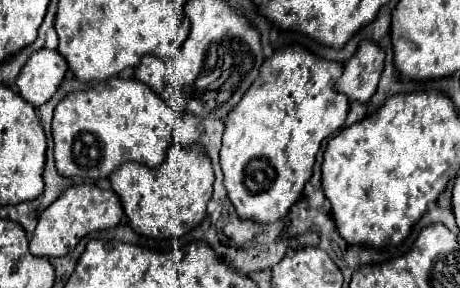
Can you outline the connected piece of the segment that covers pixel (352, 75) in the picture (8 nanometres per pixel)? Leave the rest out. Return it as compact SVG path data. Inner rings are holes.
M363 41L357 53L345 63L345 71L335 89L345 93L351 101L367 103L377 91L377 83L383 73L383 61L385 51L373 41Z

